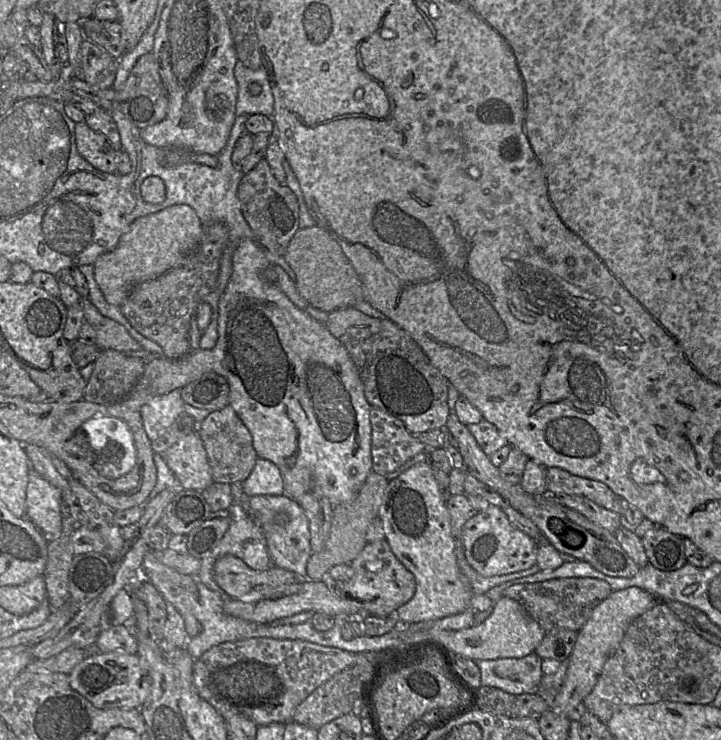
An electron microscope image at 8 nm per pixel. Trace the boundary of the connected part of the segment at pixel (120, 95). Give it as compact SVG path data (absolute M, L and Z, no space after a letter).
M152 52L144 54L132 68L122 88L98 89L87 82L73 77L69 82L69 90L78 96L89 99L108 111L120 110L138 129L154 125L165 119L168 111L168 98L159 74L159 65Z

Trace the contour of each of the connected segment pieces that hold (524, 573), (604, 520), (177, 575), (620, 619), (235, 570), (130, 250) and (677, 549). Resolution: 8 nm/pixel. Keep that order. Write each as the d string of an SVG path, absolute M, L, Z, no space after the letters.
M458 540L457 547L456 547L456 556L457 556L457 564L461 571L461 573L467 578L468 584L475 594L485 594L489 589L498 586L502 583L531 576L537 573L540 569L537 565L532 566L529 569L522 570L519 572L513 572L506 575L501 576L492 576L492 577L484 577L478 574L467 562L463 547Z
M564 495L557 497L561 504L576 510L598 526L616 534L622 526L618 512L599 506L592 500L579 495Z
M152 550L144 557L143 570L149 581L164 598L181 613L184 618L185 631L190 638L201 631L201 624L196 618L199 604L199 575L186 575L168 567L155 558Z
M628 587L612 591L597 605L588 620L578 631L578 637L571 655L564 681L551 701L551 709L568 717L571 721L580 721L579 705L594 688L598 676L610 654L618 647L625 630L632 620L651 609L659 602L657 598L639 587Z
M231 554L224 555L215 562L214 575L219 587L230 598L245 602L276 597L283 593L285 587L308 580L276 566L265 571L254 570Z
M185 204L172 205L136 219L117 246L99 256L93 264L94 279L105 300L111 305L121 306L136 284L155 279L179 265L198 246L202 234L199 217Z
M655 527L641 538L648 563L661 571L674 571L687 564L683 537Z

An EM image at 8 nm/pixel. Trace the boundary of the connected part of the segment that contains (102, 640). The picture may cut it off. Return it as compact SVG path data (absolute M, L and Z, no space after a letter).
M110 624L99 635L95 644L101 653L124 652L136 654L138 641L129 624Z

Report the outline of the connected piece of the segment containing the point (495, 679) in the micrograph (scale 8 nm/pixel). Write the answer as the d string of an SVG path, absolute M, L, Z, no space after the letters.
M532 653L523 658L476 661L480 669L480 685L495 687L509 694L538 693L542 658Z

